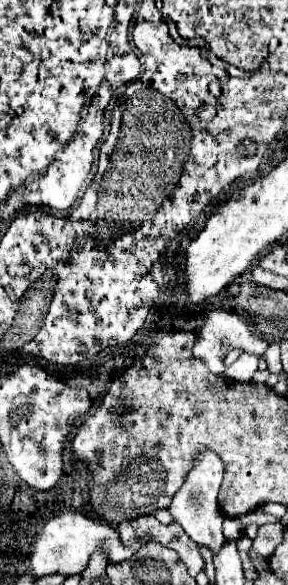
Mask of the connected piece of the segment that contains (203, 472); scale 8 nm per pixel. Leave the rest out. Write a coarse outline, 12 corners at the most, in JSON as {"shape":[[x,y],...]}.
{"shape":[[209,451],[169,513],[213,555],[225,545],[217,505],[223,463]]}

